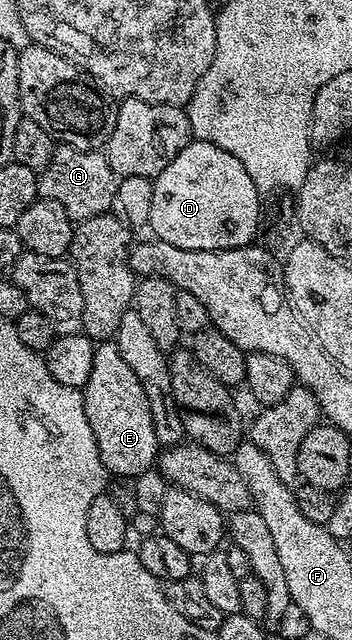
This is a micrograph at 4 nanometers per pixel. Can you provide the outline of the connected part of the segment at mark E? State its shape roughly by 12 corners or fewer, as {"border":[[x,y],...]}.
{"border":[[115,341],[96,346],[82,387],[109,475],[158,458],[152,413]]}

